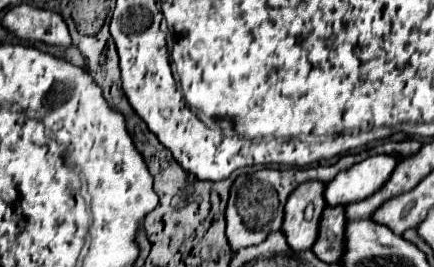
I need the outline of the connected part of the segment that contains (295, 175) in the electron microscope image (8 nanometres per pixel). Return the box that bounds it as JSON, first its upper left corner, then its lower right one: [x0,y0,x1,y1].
[226,165,348,251]

